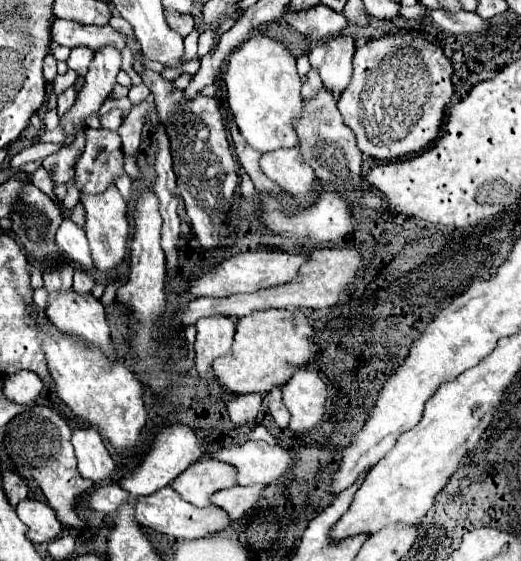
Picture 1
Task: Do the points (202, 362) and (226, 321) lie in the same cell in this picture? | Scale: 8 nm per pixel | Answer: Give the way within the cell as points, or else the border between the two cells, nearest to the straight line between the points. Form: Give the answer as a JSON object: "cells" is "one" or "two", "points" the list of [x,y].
{"cells":"one","points":[[213,340]]}

